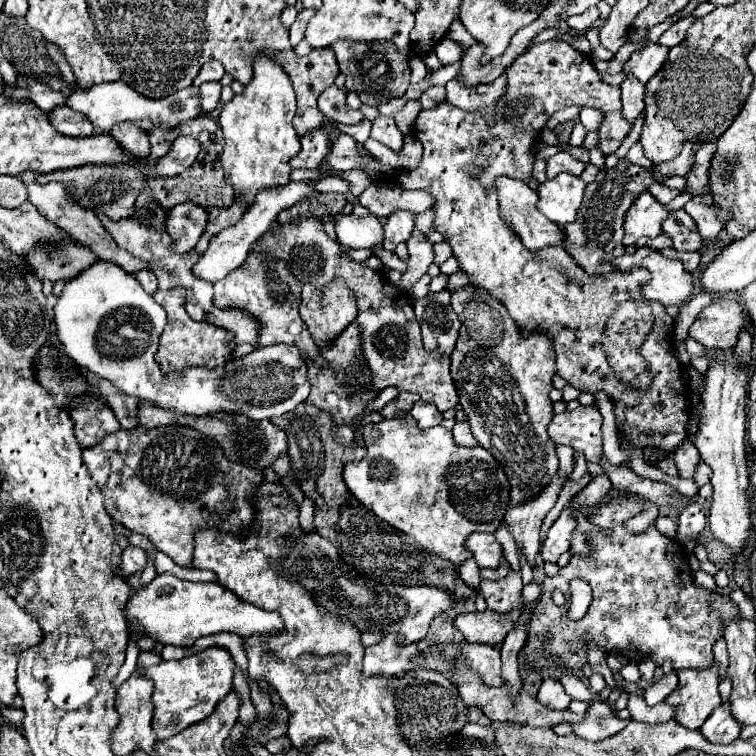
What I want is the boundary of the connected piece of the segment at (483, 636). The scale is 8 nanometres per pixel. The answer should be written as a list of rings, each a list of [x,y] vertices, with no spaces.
[[[485,610],[483,614],[469,612],[469,614],[457,616],[455,628],[463,632],[467,642],[481,642],[481,644],[497,646],[497,644],[503,644],[507,632],[515,628],[515,622],[519,620],[519,616],[521,612],[517,610],[511,610],[507,614],[499,614],[493,610]]]

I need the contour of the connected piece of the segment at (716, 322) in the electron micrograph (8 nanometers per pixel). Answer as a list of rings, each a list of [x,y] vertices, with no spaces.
[[[719,298],[699,312],[689,328],[689,336],[707,350],[725,350],[737,344],[739,332],[747,322],[749,316],[737,300]]]

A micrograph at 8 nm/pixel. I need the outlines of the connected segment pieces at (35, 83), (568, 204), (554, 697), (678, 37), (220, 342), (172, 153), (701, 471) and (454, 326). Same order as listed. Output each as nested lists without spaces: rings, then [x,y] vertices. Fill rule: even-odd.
[[[17,76],[17,88],[25,88],[31,92],[31,100],[43,110],[43,112],[53,112],[59,106],[67,106],[67,98],[73,92],[71,88],[65,88],[61,92],[51,90],[47,84],[39,80],[29,80],[23,76]]]
[[[557,174],[553,180],[545,180],[537,188],[537,208],[557,226],[565,226],[575,220],[585,192],[585,182],[579,176]]]
[[[555,678],[543,680],[543,684],[539,688],[539,694],[537,694],[537,700],[551,710],[567,710],[569,702],[571,702],[571,698],[563,692],[561,682],[555,680]]]
[[[687,16],[687,18],[681,18],[679,22],[675,22],[669,30],[665,30],[659,38],[659,44],[665,46],[665,48],[673,48],[675,44],[679,44],[687,32],[687,28],[693,24],[693,16]]]
[[[173,288],[173,290],[157,290],[153,298],[165,308],[169,316],[169,324],[163,330],[159,350],[155,354],[157,364],[163,368],[163,372],[177,372],[187,366],[207,366],[217,368],[225,366],[229,360],[233,360],[235,350],[235,334],[231,330],[213,326],[209,322],[195,322],[185,312],[185,288]]]
[[[179,136],[173,142],[173,148],[169,150],[169,154],[157,162],[157,166],[153,168],[153,174],[177,176],[177,174],[185,172],[195,162],[197,152],[199,152],[197,140],[193,140],[191,136]]]
[[[699,462],[699,466],[697,466],[697,472],[695,472],[695,484],[699,484],[699,488],[703,486],[703,484],[707,484],[709,482],[709,478],[711,478],[711,468],[705,464],[705,462]]]
[[[445,288],[435,294],[431,292],[413,304],[417,322],[423,330],[423,346],[445,352],[445,356],[451,356],[459,332],[459,320],[449,304],[449,298],[451,292]]]

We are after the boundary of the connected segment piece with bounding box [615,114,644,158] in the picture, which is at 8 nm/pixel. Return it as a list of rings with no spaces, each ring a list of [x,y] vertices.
[[[644,114],[639,116],[635,124],[633,125],[631,131],[627,134],[618,150],[615,152],[615,154],[619,158],[624,158],[628,153],[628,151],[631,149],[631,147],[637,142],[639,142],[639,136],[643,128],[643,122],[644,122]]]

